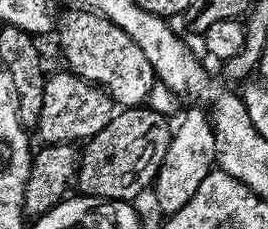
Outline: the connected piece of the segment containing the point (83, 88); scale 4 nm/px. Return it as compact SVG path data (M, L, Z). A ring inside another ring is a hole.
M64 72L52 74L46 80L43 107L35 130L40 142L50 146L89 140L105 129L115 111L115 102L104 88L84 81L72 72Z

